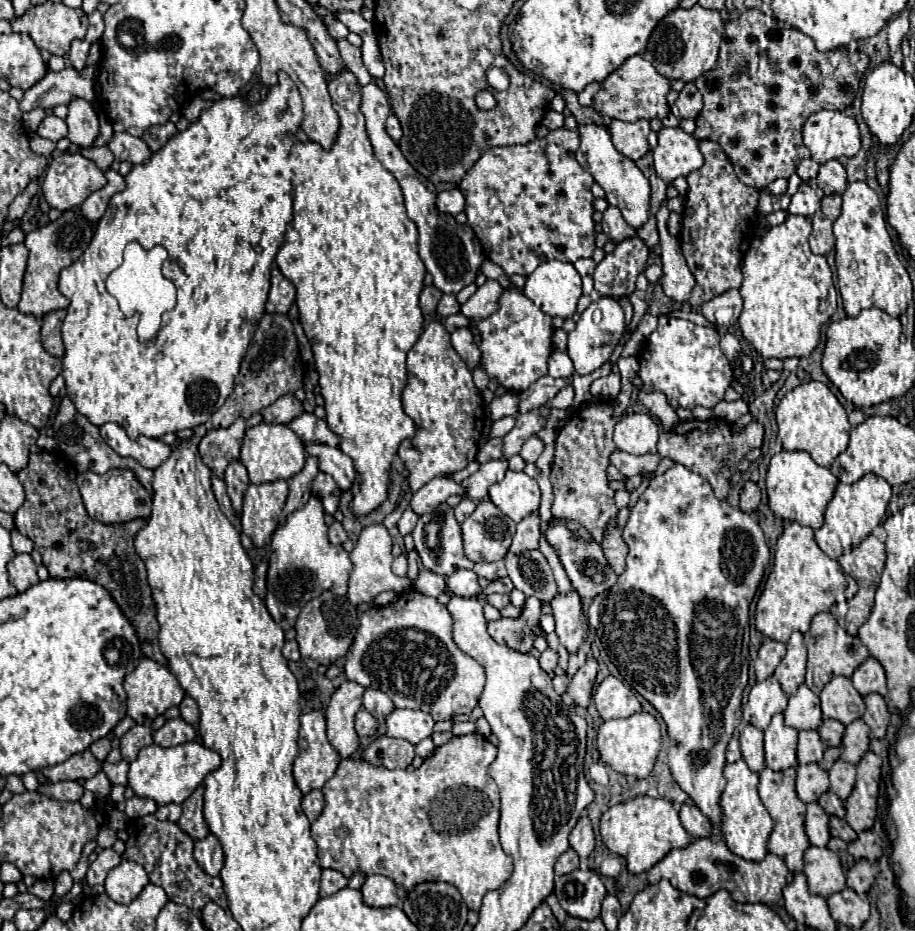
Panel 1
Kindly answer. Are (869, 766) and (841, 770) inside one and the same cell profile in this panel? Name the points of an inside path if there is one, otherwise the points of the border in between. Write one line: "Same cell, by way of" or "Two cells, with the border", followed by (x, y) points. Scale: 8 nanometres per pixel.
Two cells, with the border (845, 802), (846, 799), (848, 799), (848, 797), (852, 794), (852, 791), (854, 790), (854, 785), (857, 777), (856, 766)

